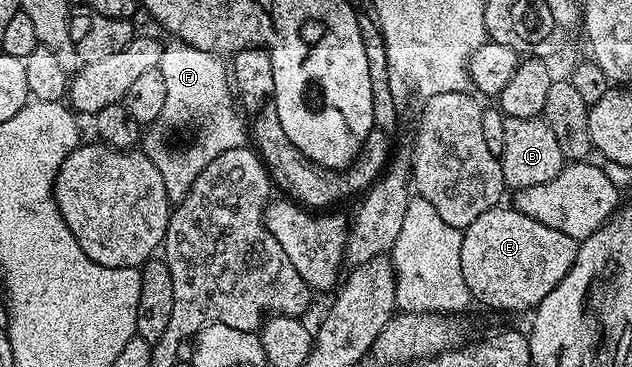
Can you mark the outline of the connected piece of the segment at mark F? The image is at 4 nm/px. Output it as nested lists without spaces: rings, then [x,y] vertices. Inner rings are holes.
[[[182,43],[168,44],[159,60],[158,68],[165,78],[165,107],[161,110],[158,124],[167,129],[199,125],[195,142],[184,149],[174,149],[173,146],[166,145],[159,133],[151,133],[148,137],[146,134],[142,138],[142,148],[147,157],[153,159],[157,171],[161,171],[161,179],[165,179],[167,198],[172,203],[182,201],[193,187],[197,175],[201,175],[203,168],[213,159],[217,159],[221,151],[241,149],[248,144],[249,133],[246,128],[243,130],[244,118],[233,100],[229,69],[228,66],[227,69],[223,66],[223,61],[222,56]]]

